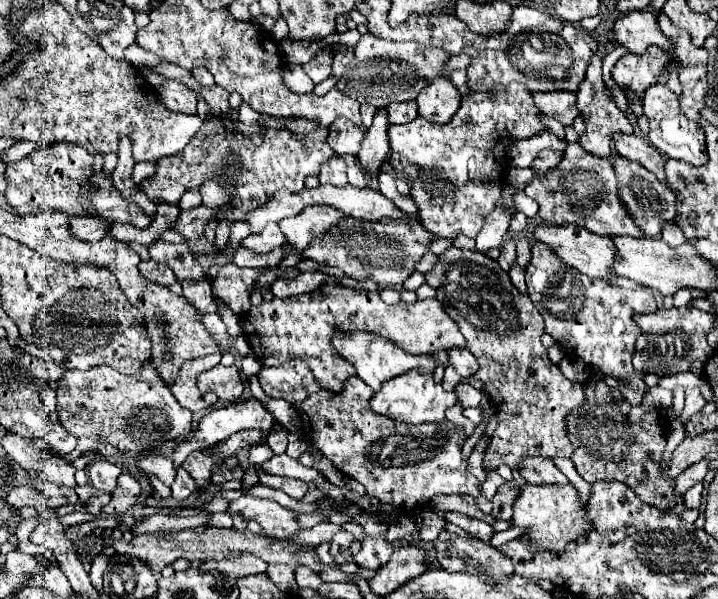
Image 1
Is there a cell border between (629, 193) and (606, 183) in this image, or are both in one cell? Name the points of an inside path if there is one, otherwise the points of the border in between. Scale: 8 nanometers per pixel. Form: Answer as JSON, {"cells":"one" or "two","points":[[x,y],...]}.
{"cells":"two","points":[[611,161],[617,182],[619,183],[620,201],[626,206],[632,221],[644,232],[645,236]]}

